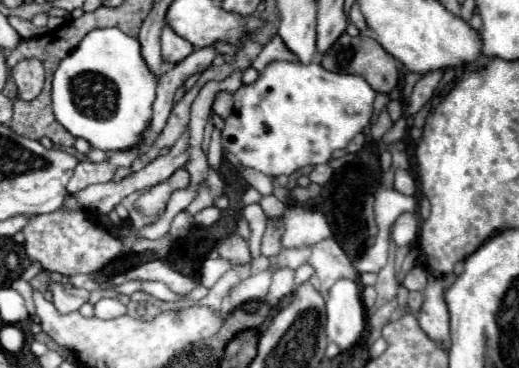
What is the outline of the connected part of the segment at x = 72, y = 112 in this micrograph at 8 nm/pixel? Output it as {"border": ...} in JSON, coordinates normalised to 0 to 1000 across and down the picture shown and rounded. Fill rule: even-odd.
{"border":[[[179,79],[160,101],[145,139],[137,139],[137,149],[114,171],[102,204],[102,302],[110,329],[141,372],[160,372],[179,399],[198,410],[229,410],[268,389],[268,367],[291,323],[299,236],[303,215],[291,204],[291,193],[283,193],[283,177],[276,171],[264,106],[241,95],[233,79]]]}

